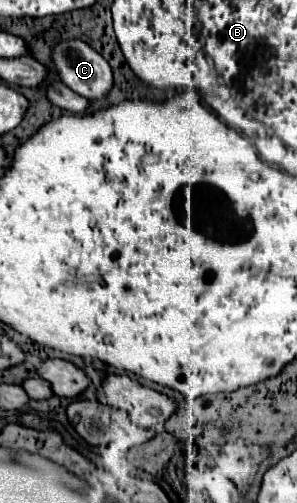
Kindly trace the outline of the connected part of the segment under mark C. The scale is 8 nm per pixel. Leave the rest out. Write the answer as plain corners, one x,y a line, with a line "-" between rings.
82,40
60,42
52,52
62,82
88,100
110,94
114,76
110,64

